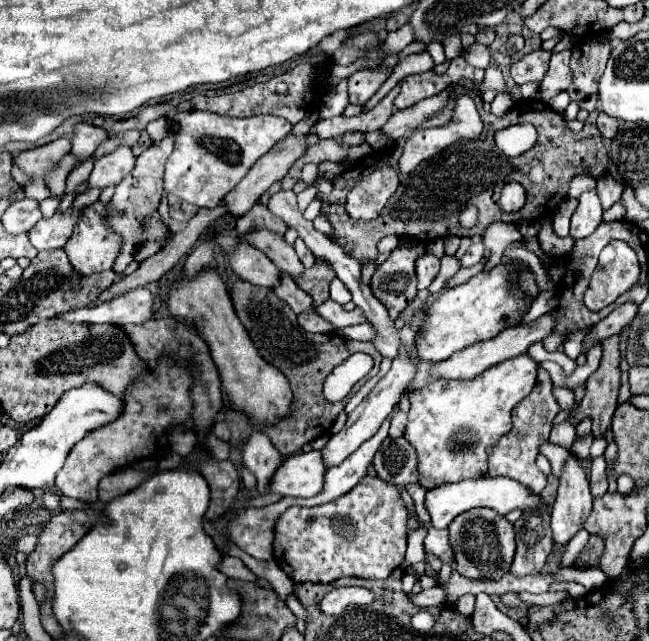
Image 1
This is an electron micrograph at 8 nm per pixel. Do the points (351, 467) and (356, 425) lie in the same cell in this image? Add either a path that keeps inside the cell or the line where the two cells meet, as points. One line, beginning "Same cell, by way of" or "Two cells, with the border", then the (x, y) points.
Two cells, with the border (327, 469), (333, 469), (342, 464), (366, 440), (376, 435), (381, 423), (384, 423), (385, 419), (390, 418)

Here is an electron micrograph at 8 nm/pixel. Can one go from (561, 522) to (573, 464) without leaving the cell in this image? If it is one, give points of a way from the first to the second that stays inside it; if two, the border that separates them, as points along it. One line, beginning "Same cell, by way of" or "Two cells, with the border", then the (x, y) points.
Same cell, by way of (569, 494)

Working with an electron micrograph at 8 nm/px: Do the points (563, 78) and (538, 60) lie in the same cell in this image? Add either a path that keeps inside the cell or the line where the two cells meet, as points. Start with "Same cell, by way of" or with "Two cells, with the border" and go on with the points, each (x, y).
Two cells, with the border (540, 86), (543, 82), (544, 76), (547, 74), (548, 71), (551, 52)

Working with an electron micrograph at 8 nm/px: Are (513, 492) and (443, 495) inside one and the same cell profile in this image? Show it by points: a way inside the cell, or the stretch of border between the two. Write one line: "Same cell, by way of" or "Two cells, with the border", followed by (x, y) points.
Same cell, by way of (478, 493)

